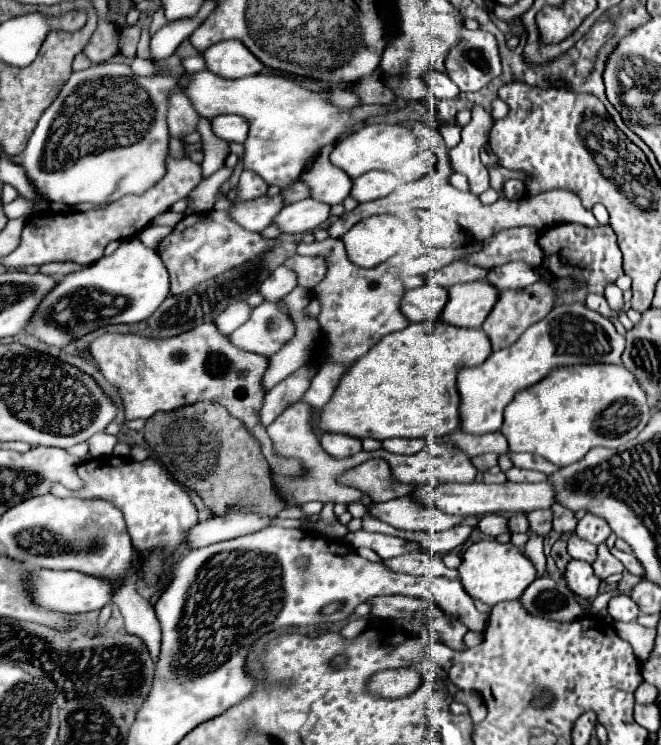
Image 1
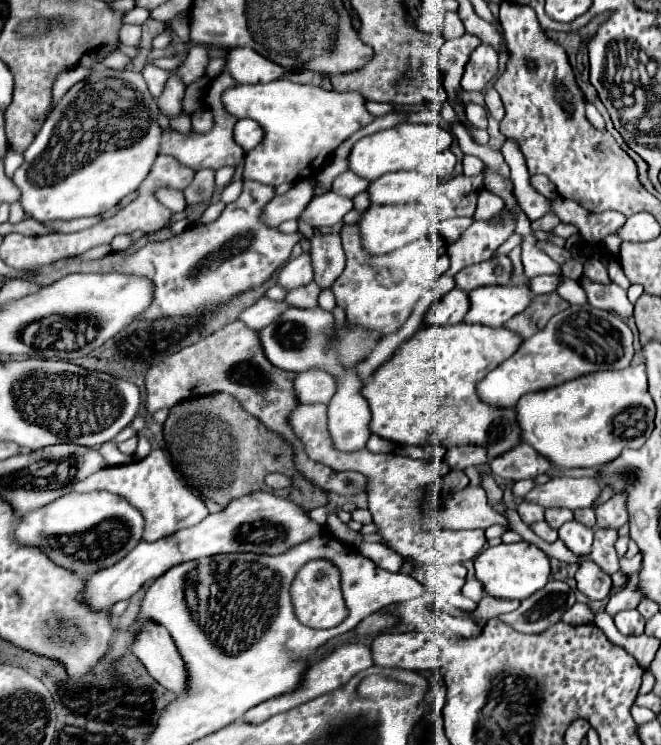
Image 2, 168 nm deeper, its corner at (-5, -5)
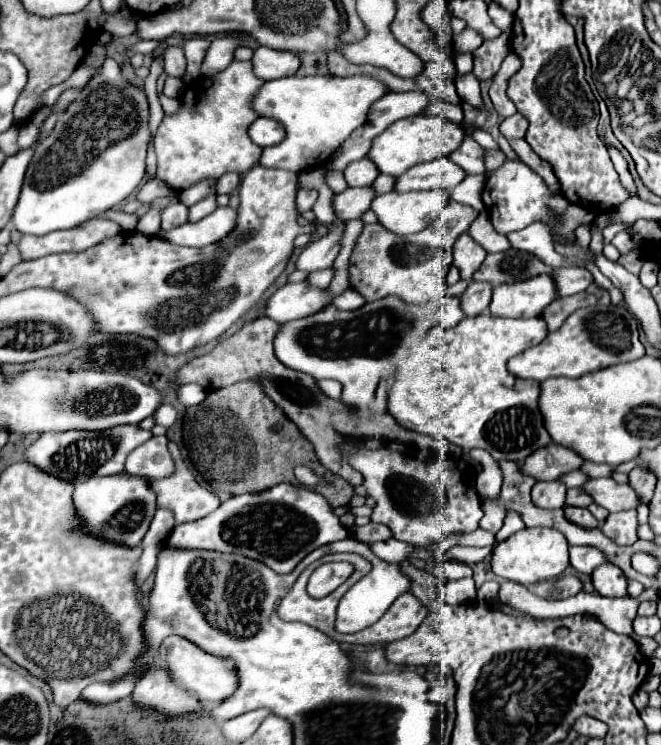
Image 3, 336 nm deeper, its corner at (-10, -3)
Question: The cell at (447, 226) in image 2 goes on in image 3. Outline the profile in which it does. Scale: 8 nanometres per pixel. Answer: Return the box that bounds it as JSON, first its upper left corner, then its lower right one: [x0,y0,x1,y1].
[453,230,485,280]

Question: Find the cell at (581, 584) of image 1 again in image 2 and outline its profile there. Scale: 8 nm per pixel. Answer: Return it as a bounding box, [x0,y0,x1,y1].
[576,560,612,600]

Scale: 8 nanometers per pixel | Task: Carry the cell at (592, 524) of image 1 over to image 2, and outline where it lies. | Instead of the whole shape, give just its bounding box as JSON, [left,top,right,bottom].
[596,494,628,528]

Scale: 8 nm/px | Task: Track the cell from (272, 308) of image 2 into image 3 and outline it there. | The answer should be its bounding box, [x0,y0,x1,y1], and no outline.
[263,282,333,324]

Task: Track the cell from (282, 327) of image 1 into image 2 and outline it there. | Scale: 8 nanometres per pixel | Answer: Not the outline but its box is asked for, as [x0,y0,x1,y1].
[258,306,382,452]

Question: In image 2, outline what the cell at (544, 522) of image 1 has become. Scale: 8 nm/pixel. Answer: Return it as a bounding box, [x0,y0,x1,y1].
[546,508,574,528]

